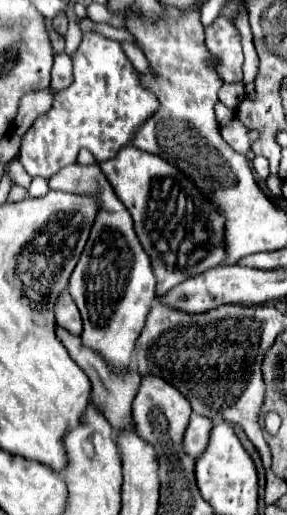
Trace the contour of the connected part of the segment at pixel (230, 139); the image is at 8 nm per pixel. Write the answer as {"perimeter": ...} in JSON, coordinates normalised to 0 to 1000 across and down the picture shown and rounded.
{"perimeter":[[[805,233],[784,249],[770,249],[770,260],[784,276],[833,299],[861,299],[875,291],[875,280],[895,272],[895,256],[854,249],[833,233]]]}

